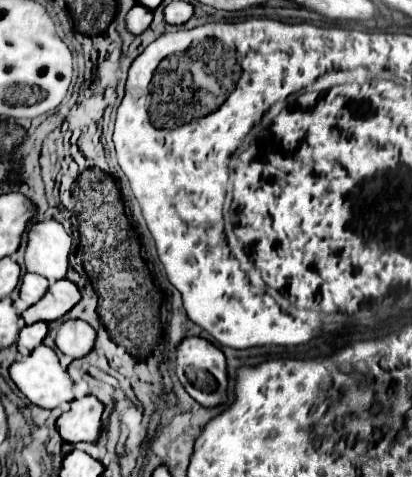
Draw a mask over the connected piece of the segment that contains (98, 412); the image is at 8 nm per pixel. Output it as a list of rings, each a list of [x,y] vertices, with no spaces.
[[[82,397],[70,401],[70,411],[56,419],[56,431],[66,443],[94,443],[102,431],[104,405],[96,397]]]

